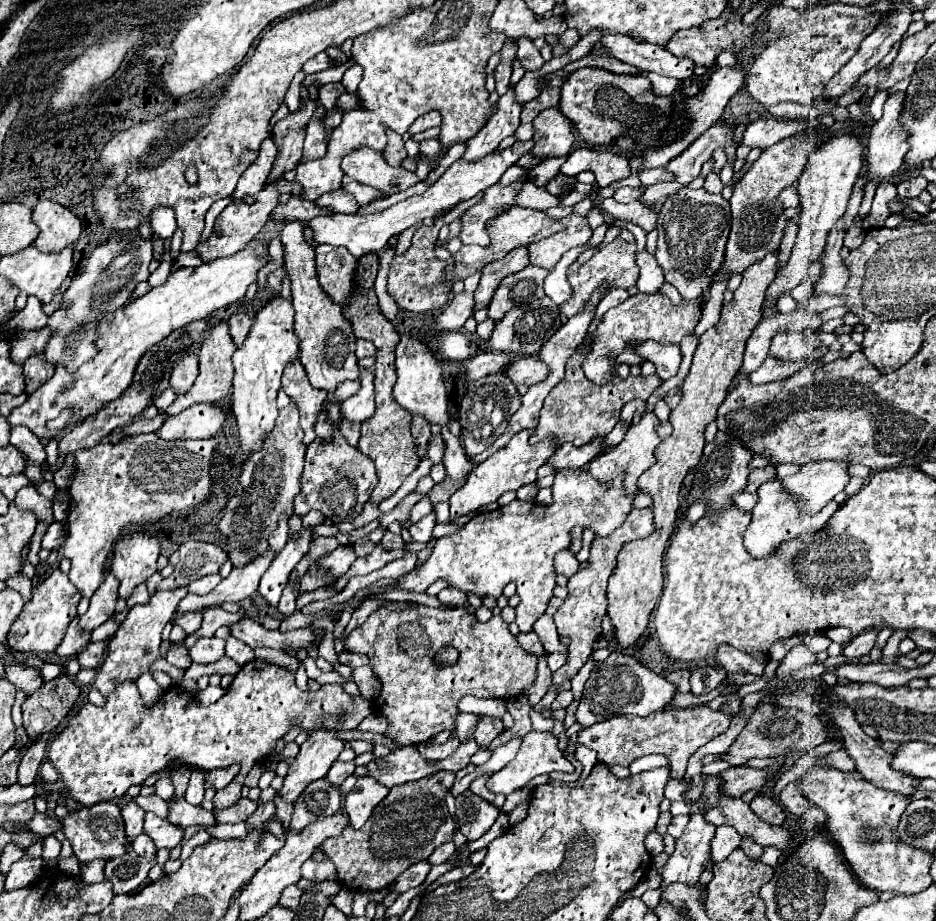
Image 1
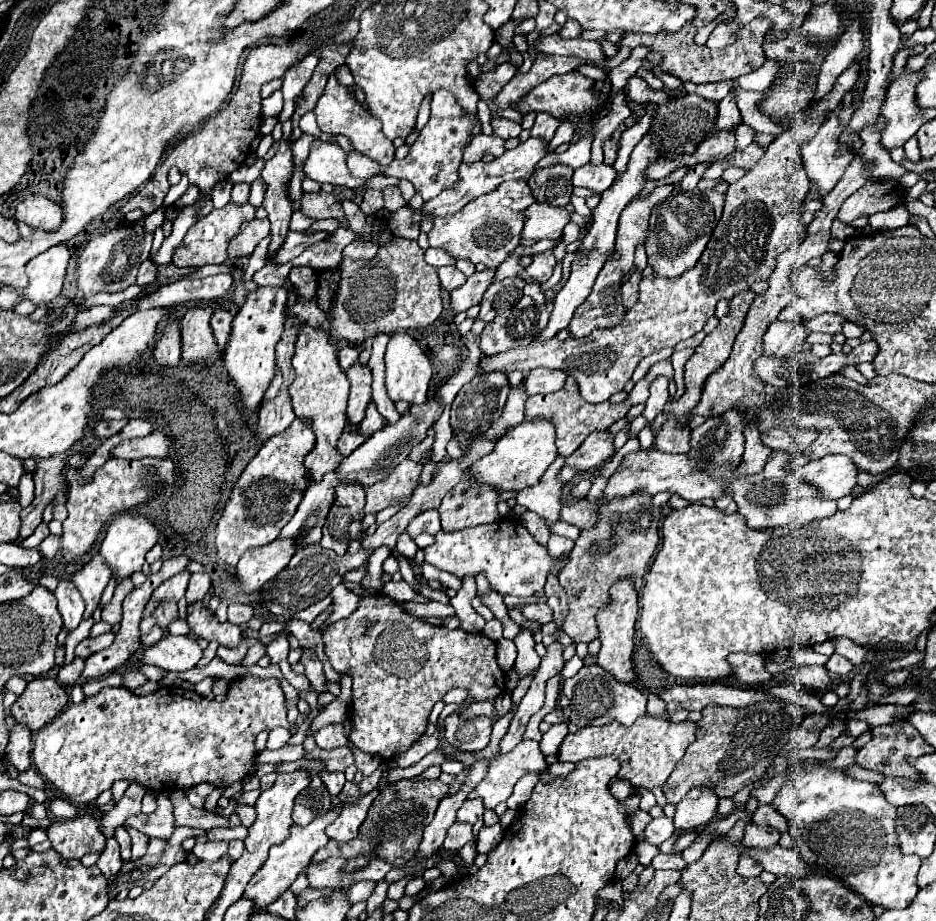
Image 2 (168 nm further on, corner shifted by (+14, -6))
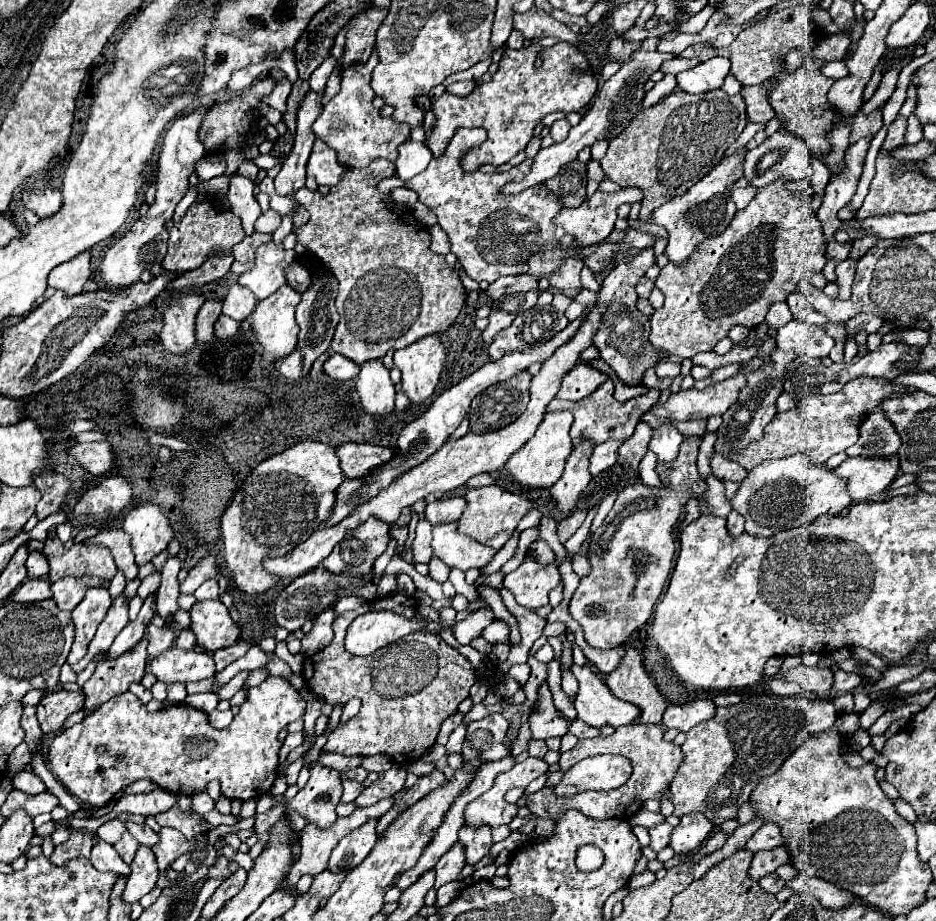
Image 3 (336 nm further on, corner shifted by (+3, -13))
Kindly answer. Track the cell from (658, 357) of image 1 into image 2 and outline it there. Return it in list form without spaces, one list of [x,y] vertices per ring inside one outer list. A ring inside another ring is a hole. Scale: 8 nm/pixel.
[[[654,378],[654,382],[650,384],[650,396],[646,400],[646,408],[644,408],[644,416],[652,422],[664,408],[664,404],[668,402],[668,378]]]

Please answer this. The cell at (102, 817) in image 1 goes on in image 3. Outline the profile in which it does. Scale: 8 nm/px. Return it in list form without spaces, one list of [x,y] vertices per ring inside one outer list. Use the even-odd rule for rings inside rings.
[[[71,831],[69,841],[63,843],[63,845],[57,845],[55,851],[53,851],[53,855],[49,857],[49,861],[53,865],[65,865],[67,861],[77,859],[79,855],[81,857],[89,857],[93,845],[95,845],[93,835],[83,833],[83,831]]]

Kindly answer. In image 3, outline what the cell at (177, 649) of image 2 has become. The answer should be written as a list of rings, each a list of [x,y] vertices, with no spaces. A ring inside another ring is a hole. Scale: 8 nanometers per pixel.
[[[177,647],[167,649],[165,653],[157,655],[151,665],[151,673],[157,677],[157,681],[163,683],[181,683],[181,671],[183,681],[201,681],[215,675],[215,663],[213,657],[203,651],[183,651]]]

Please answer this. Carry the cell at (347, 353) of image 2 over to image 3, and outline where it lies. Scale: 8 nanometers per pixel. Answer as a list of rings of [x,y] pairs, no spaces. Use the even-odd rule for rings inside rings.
[[[333,353],[329,359],[323,363],[323,373],[335,381],[347,381],[353,379],[359,373],[359,365],[355,365],[349,359],[343,359],[341,355]]]

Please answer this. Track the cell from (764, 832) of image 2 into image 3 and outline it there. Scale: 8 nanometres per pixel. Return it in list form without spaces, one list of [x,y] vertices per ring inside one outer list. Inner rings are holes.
[[[781,845],[779,849],[771,849],[771,851],[761,851],[753,857],[751,867],[749,867],[749,877],[753,881],[759,881],[761,877],[775,873],[775,869],[779,865],[785,865],[789,861],[789,853],[785,853],[787,849]]]

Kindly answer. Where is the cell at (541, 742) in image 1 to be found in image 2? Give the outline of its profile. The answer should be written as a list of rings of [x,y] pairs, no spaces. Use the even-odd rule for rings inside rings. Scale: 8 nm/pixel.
[[[522,740],[514,750],[490,764],[488,776],[470,792],[470,796],[480,796],[486,808],[496,808],[496,804],[508,800],[514,784],[526,774],[542,774],[548,764],[538,748],[536,740]]]

